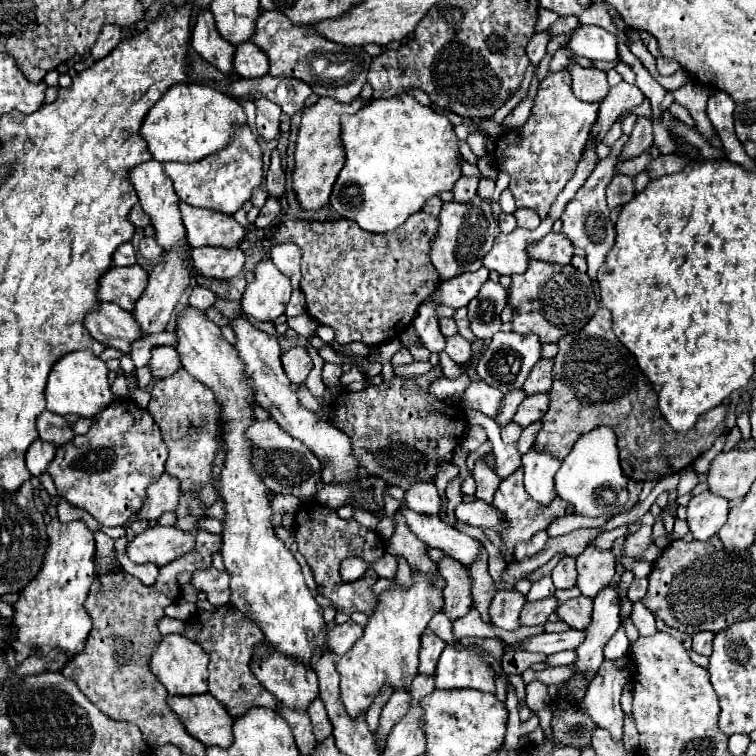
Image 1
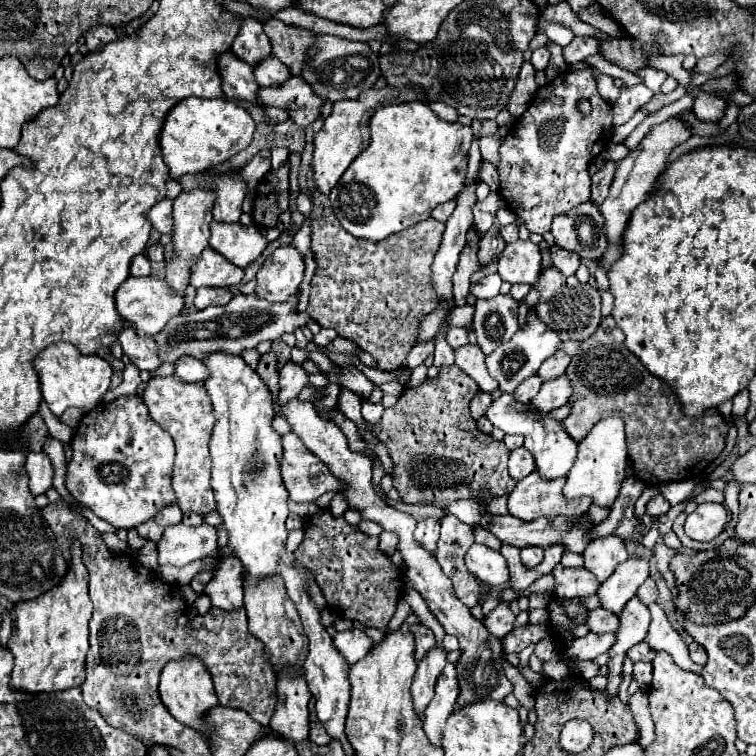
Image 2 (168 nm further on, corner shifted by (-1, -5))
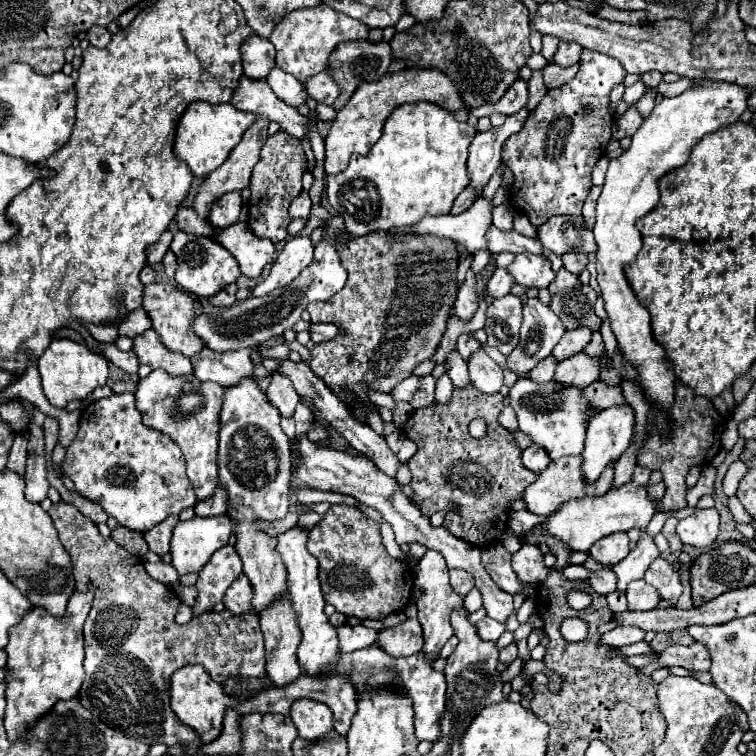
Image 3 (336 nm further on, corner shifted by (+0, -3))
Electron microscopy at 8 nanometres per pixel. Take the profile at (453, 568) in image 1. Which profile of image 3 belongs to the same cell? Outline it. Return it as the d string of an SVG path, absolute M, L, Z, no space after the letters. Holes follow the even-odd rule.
M450 569L450 585L454 591L458 591L464 597L474 587L474 579L472 579L472 575L468 575L462 569Z

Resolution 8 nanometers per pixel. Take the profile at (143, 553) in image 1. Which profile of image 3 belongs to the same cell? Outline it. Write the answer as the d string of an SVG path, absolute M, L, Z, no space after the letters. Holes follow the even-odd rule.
M194 517L190 521L178 521L170 541L172 567L178 575L198 573L208 559L228 543L232 529L230 517Z

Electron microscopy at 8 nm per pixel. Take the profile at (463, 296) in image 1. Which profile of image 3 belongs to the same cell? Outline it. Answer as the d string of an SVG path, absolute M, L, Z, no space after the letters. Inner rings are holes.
M498 267L498 269L494 271L494 275L490 277L490 281L488 281L486 289L488 289L488 295L496 299L496 297L502 297L502 295L508 295L512 285L514 285L512 275L510 275L506 269Z

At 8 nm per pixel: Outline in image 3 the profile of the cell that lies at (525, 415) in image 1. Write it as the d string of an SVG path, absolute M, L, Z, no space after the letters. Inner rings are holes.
M576 353L568 357L568 361L560 361L554 373L554 381L560 381L560 385L576 385L576 389L588 387L596 381L600 373L598 361L594 357L588 357L584 353Z

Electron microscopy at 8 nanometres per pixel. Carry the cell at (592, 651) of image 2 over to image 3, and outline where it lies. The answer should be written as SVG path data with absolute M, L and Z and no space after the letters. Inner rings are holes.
M616 627L616 629L608 631L608 633L604 633L600 637L600 643L606 645L606 647L622 647L622 645L630 645L630 643L642 641L644 633L646 631L642 631L638 627Z

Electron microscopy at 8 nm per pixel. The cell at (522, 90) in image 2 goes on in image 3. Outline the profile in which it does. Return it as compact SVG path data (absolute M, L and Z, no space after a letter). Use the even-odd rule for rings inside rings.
M516 79L512 87L500 97L496 105L482 105L478 109L472 109L470 115L474 117L486 117L492 113L502 113L502 115L514 115L520 109L524 109L528 103L528 83L524 79Z

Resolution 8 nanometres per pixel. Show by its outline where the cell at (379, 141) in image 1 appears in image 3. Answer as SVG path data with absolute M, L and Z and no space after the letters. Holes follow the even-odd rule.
M412 103L396 107L388 121L384 123L382 137L370 149L368 155L354 155L350 165L338 173L330 175L326 183L328 203L336 209L336 213L344 219L348 233L354 237L368 235L374 231L390 231L394 227L410 227L418 223L426 215L446 215L454 203L454 199L466 189L466 159L468 147L476 129L468 123L458 123L450 111L434 105L434 103Z

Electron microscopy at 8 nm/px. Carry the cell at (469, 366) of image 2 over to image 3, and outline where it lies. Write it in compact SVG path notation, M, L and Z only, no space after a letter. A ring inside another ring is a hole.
M480 347L468 359L470 381L482 393L498 393L502 387L502 367L496 365Z

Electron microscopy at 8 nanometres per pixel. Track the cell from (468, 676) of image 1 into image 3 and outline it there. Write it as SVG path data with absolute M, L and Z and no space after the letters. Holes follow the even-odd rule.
M370 645L368 649L360 649L356 653L342 653L338 659L336 675L350 675L352 683L360 691L360 687L366 683L380 685L380 683L398 683L408 691L408 695L414 699L414 727L416 737L420 741L436 743L440 739L440 713L444 713L444 697L446 697L446 681L444 673L430 667L430 663L422 657L422 653L416 653L412 657L392 657L384 653L378 645Z

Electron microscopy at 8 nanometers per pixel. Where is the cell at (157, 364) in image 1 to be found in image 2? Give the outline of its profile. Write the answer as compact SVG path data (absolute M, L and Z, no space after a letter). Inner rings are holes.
M185 357L175 363L175 377L187 383L203 383L209 377L209 369L201 359Z

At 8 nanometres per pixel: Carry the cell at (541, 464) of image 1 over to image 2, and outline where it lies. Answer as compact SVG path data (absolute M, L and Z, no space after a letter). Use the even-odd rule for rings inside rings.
M503 393L487 409L487 419L503 431L517 431L519 435L525 435L525 447L533 453L535 463L537 463L537 471L545 479L557 479L557 477L563 477L571 471L571 467L577 459L577 443L569 437L563 423L555 421L549 413L539 413L533 409L531 403L521 403L513 395Z

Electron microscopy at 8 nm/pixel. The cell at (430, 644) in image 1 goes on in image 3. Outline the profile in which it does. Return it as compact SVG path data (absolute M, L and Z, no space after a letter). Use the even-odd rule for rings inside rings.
M404 619L392 629L382 629L376 643L392 657L410 657L424 645L418 619Z

